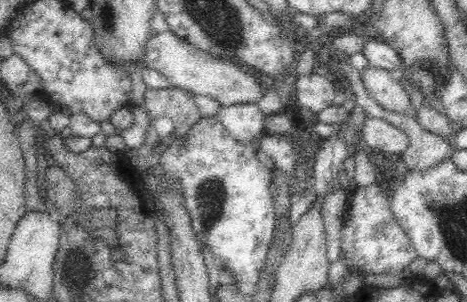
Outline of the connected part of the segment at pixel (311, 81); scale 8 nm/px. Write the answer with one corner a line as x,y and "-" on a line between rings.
315,72
301,76
296,82
296,99
311,113
319,113
333,104
335,86
325,76

